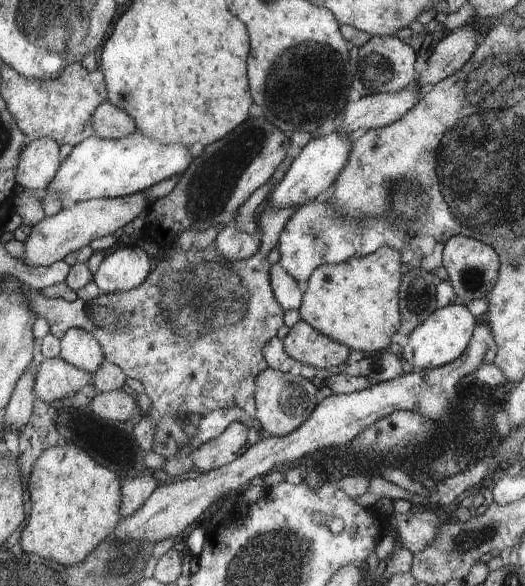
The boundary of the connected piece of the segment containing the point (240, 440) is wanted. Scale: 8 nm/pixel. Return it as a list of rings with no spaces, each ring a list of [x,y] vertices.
[[[232,422],[220,436],[192,452],[194,469],[207,473],[237,459],[242,448],[246,448],[246,432],[244,424]]]

